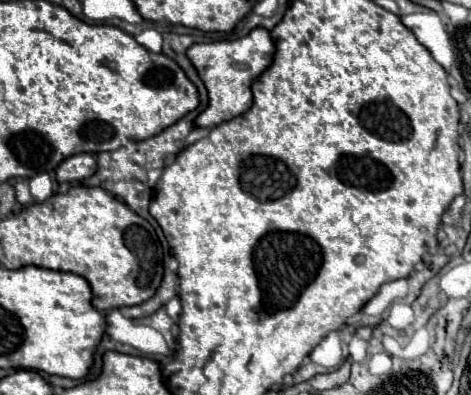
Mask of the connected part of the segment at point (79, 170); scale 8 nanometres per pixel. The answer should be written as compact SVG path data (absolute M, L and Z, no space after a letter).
M79 153L67 157L59 167L57 167L57 181L79 181L87 179L97 171L97 161L89 153Z

